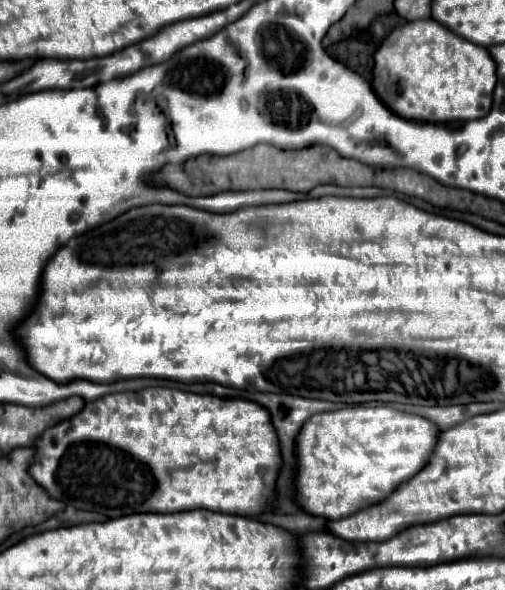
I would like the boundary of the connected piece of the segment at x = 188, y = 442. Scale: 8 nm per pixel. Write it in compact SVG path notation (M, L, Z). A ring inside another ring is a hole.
M145 388L139 392L119 392L119 394L103 396L95 402L87 402L85 408L77 416L63 420L57 426L49 428L37 440L35 448L37 448L37 462L33 462L33 478L37 478L41 486L45 486L49 496L69 506L75 506L79 510L95 510L111 518L125 516L131 512L177 512L177 510L193 510L193 508L207 508L207 510L217 510L223 514L255 516L255 514L261 514L273 508L275 484L277 484L279 470L283 466L277 430L269 418L269 412L263 406L251 400L243 400L243 398L219 398L219 396L209 396L209 394L183 392L175 388Z

